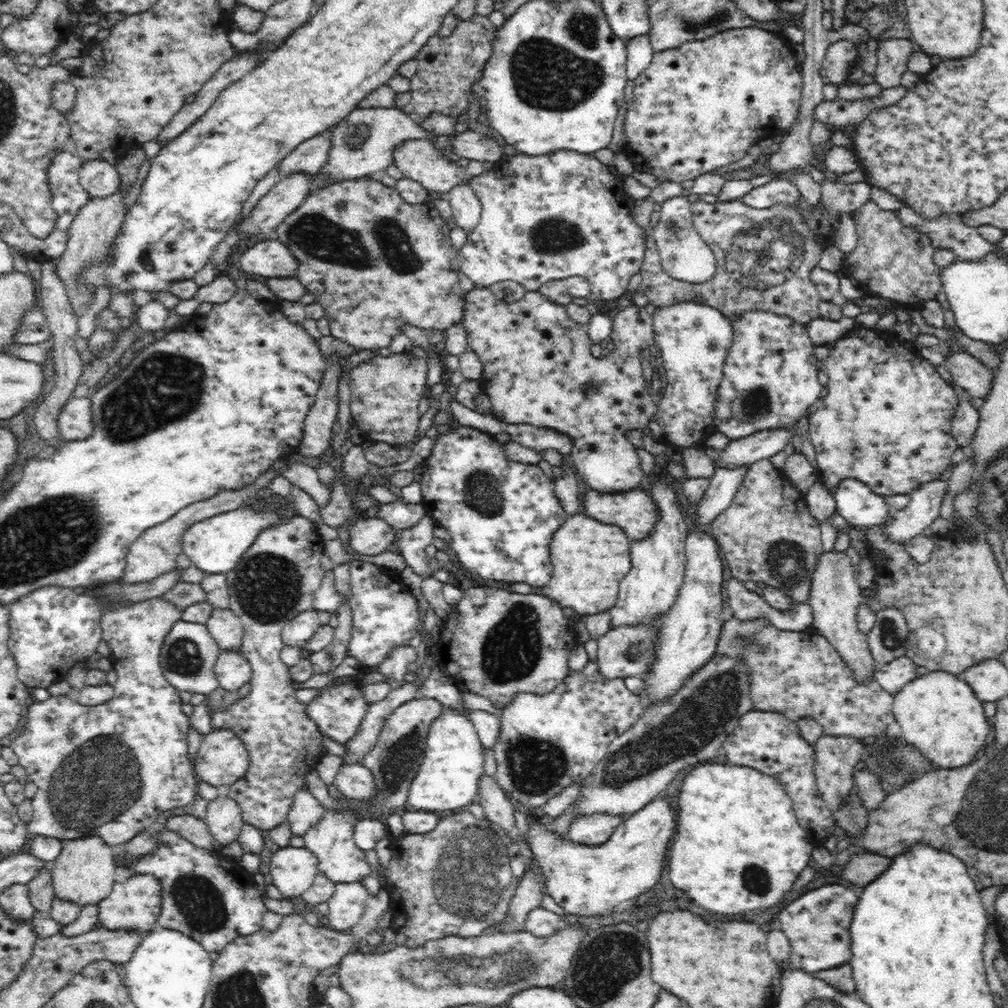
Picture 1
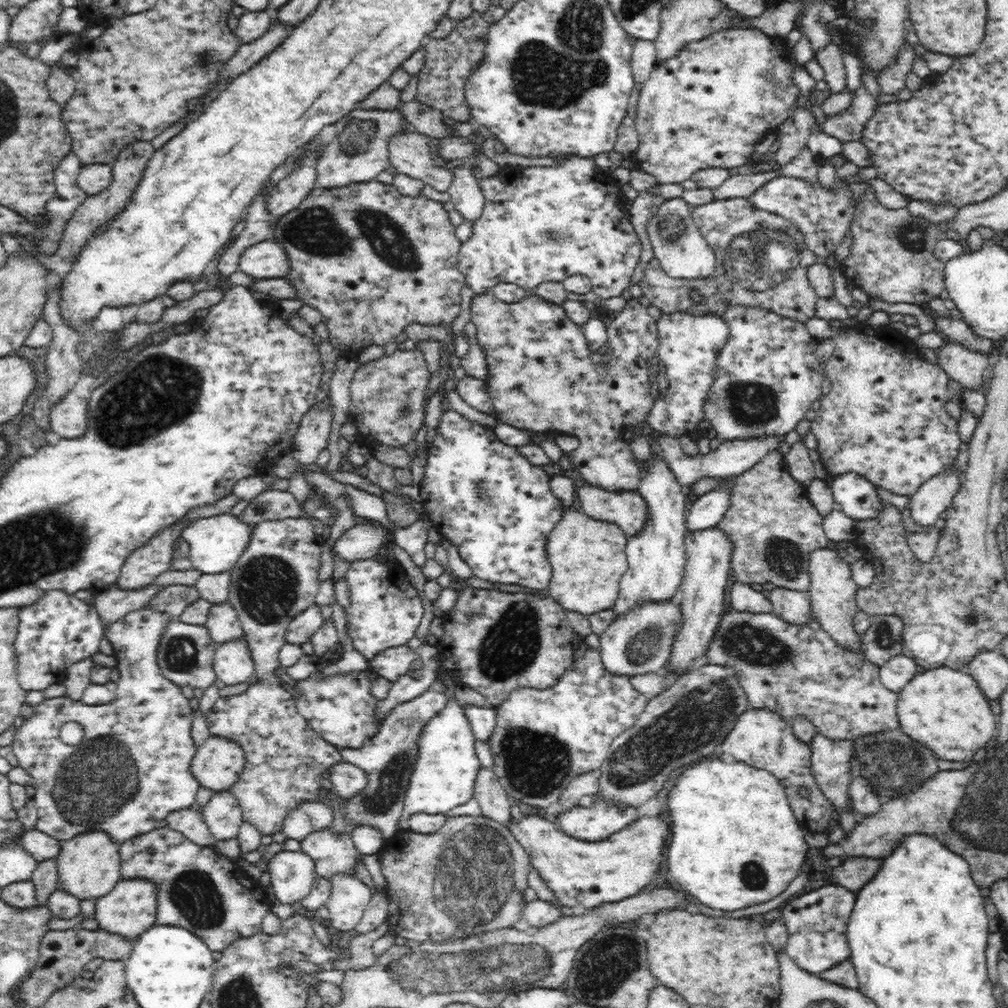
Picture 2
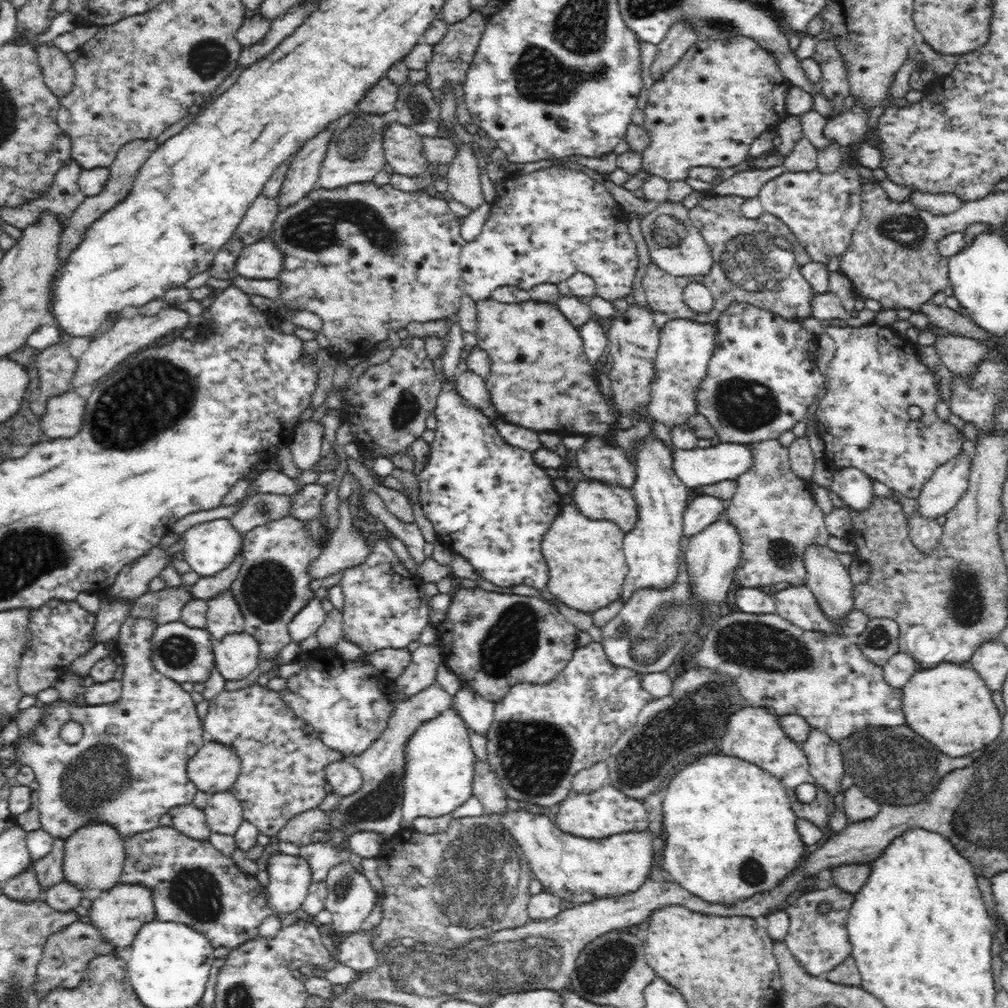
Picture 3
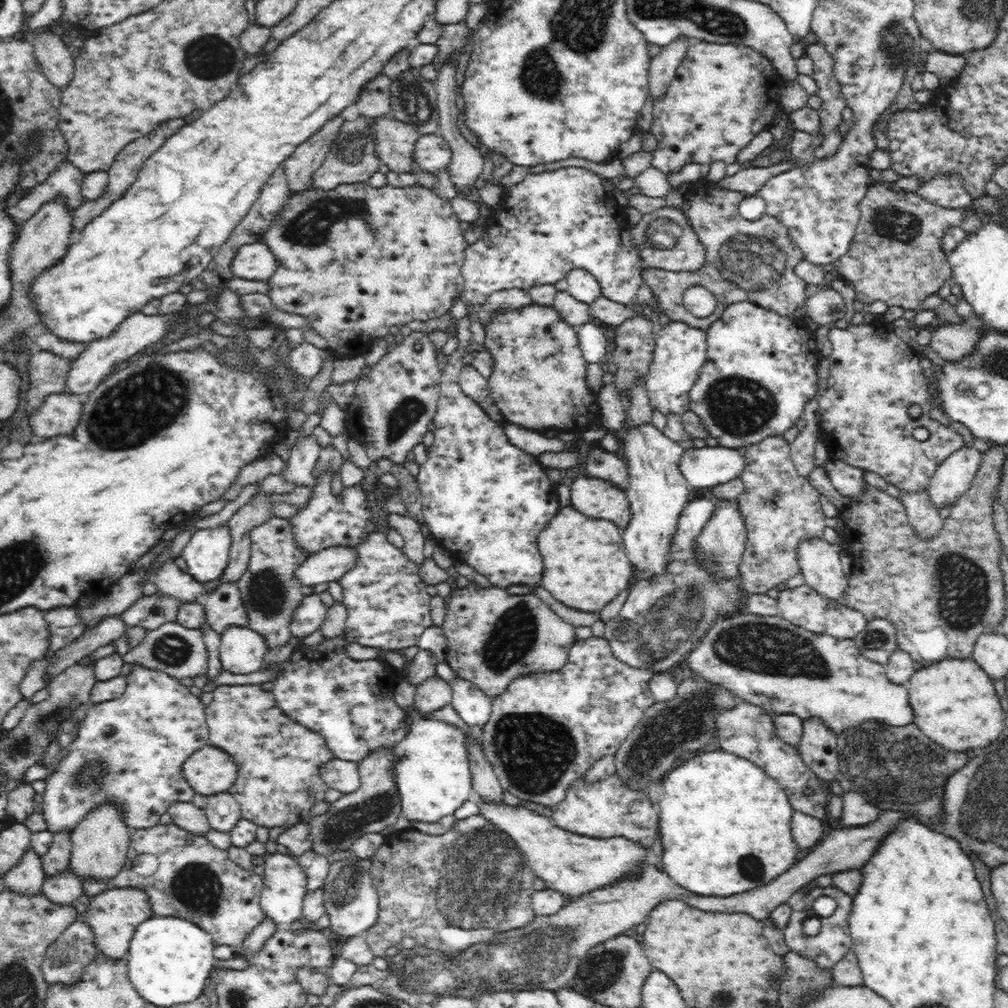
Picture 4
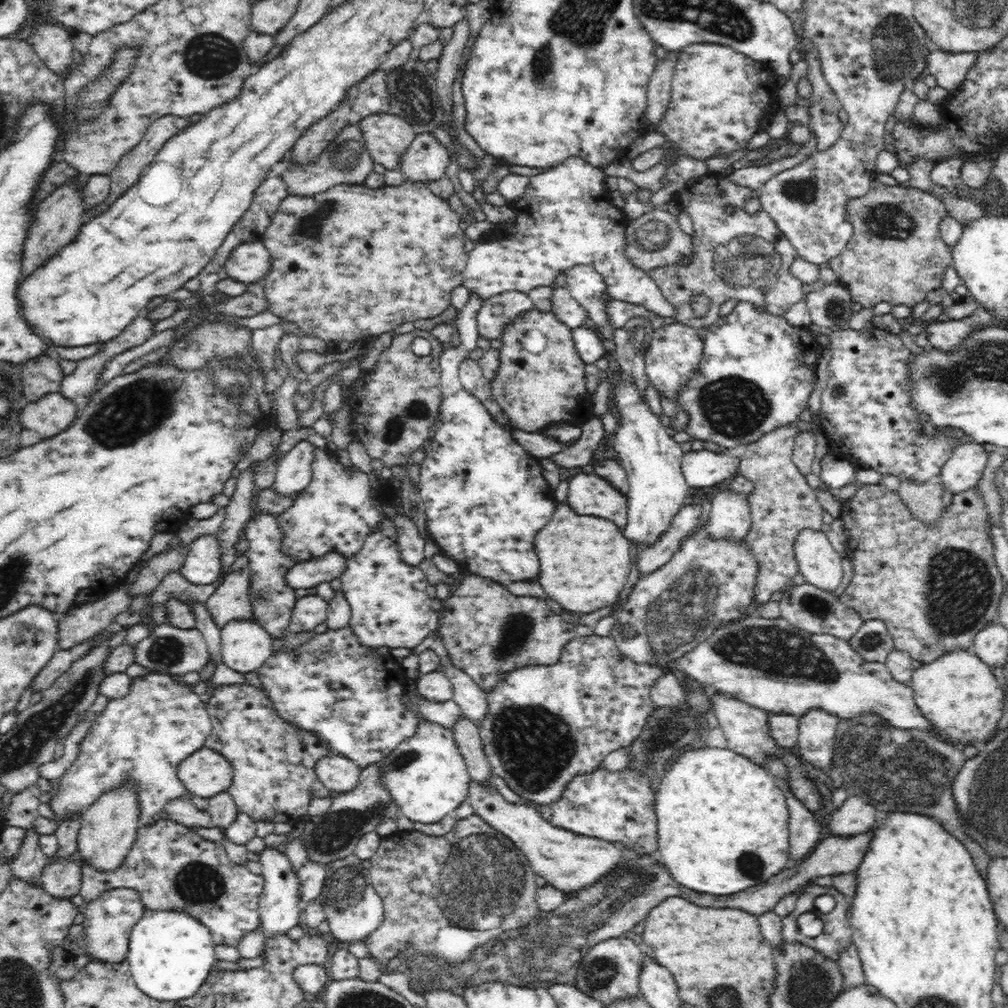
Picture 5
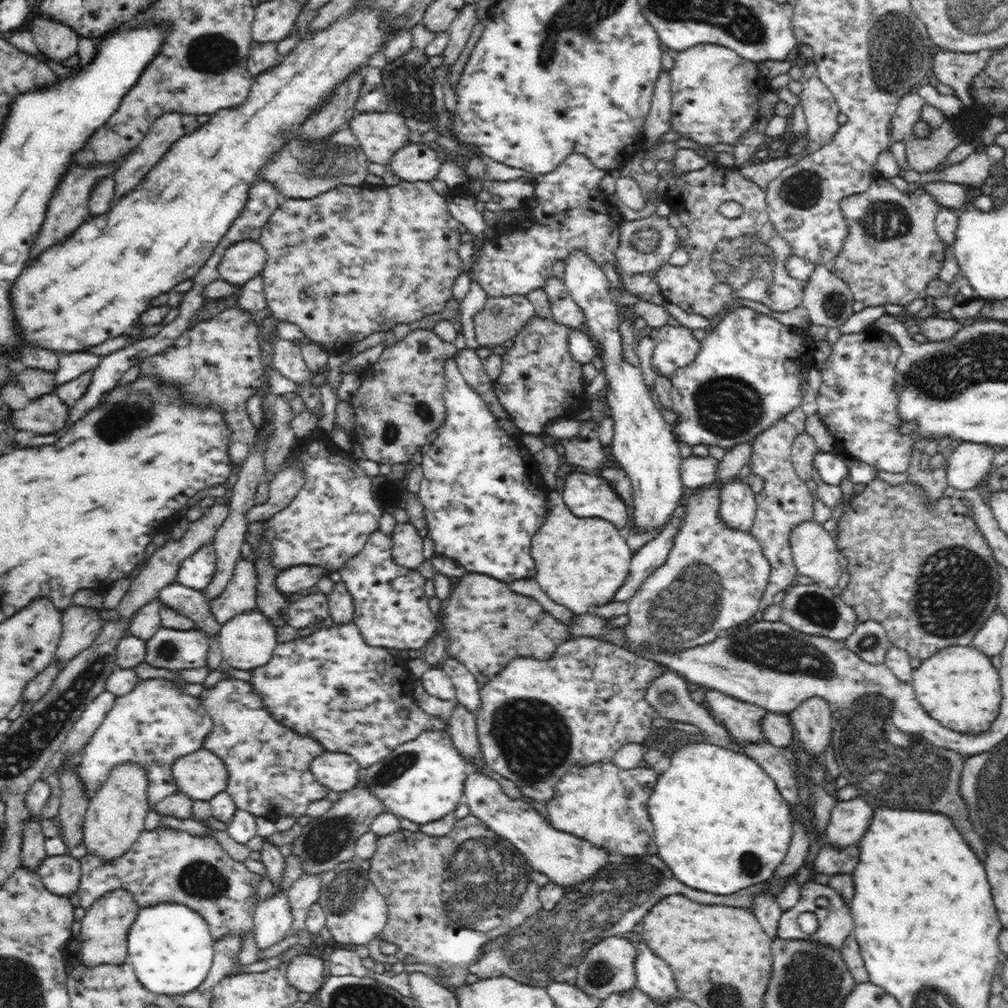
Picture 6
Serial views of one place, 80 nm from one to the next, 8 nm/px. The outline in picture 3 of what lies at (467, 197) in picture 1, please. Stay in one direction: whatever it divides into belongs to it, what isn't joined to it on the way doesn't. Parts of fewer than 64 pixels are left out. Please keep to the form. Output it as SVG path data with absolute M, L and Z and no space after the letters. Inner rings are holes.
M457 142L458 154L450 163L446 174L448 193L466 209L470 214L486 203L480 188L480 168L472 149L467 144Z

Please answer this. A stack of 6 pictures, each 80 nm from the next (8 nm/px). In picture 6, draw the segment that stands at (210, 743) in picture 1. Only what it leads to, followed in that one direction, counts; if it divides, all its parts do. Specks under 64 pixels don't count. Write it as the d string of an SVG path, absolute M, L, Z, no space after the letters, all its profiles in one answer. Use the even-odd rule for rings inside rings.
M204 747L177 759L172 774L185 796L206 801L225 790L229 775L225 762Z

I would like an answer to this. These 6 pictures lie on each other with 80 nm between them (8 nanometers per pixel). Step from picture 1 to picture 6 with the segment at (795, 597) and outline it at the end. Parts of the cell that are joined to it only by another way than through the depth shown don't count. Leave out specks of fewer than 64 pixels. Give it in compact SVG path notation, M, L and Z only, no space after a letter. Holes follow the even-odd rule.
M801 407L789 411L784 418L777 419L771 427L761 432L751 441L748 471L762 477L762 490L755 496L756 514L750 533L759 543L764 557L770 564L770 576L766 590L760 598L760 611L763 612L773 604L775 594L785 591L795 584L797 569L789 546L790 533L805 520L814 521L814 493L808 489L806 480L802 480L795 471L791 461L791 448L798 434L804 433L806 414Z

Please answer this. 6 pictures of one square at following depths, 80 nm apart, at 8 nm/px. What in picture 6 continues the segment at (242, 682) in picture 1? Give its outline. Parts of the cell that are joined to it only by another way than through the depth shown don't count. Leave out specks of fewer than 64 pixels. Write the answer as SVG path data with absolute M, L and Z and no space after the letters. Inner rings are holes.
M249 611L240 614L221 626L219 630L220 652L224 665L236 670L252 670L268 664L274 656L276 642L276 627L260 611Z

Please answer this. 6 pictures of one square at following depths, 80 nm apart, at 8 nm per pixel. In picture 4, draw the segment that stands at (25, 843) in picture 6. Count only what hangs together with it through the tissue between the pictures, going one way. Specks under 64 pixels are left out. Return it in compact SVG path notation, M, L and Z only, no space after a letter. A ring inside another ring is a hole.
M29 848L20 862L3 876L4 890L37 895L42 892L45 879L41 856Z

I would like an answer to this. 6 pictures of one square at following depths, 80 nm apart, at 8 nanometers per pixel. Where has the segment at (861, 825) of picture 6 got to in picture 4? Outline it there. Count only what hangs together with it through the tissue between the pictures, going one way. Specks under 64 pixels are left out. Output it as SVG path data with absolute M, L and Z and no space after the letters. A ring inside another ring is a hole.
M846 791L843 794L843 811L840 827L870 825L879 818L881 809L874 806L865 796L858 792Z

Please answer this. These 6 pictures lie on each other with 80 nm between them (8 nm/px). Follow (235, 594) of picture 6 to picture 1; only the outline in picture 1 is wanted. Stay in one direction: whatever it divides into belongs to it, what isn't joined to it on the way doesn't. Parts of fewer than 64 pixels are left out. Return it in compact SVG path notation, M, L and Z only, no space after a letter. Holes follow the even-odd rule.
M214 609L205 624L216 645L222 651L241 650L244 627L232 610Z

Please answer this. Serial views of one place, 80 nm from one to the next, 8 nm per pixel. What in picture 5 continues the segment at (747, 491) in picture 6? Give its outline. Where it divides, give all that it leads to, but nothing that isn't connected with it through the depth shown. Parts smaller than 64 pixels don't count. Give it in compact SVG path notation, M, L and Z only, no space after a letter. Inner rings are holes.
M718 489L712 505L712 534L747 534L750 530L750 505L747 495Z

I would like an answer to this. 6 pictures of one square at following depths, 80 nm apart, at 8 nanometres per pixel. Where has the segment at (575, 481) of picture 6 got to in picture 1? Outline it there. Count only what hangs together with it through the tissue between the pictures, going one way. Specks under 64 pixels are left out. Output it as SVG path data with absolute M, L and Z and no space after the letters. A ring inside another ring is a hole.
M642 488L622 494L591 489L582 495L581 502L584 514L603 523L622 526L636 542L648 538L656 526L656 504Z

